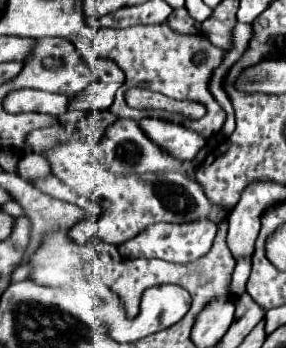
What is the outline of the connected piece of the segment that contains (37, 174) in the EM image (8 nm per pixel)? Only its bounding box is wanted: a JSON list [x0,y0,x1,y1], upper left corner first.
[18,154,52,182]

